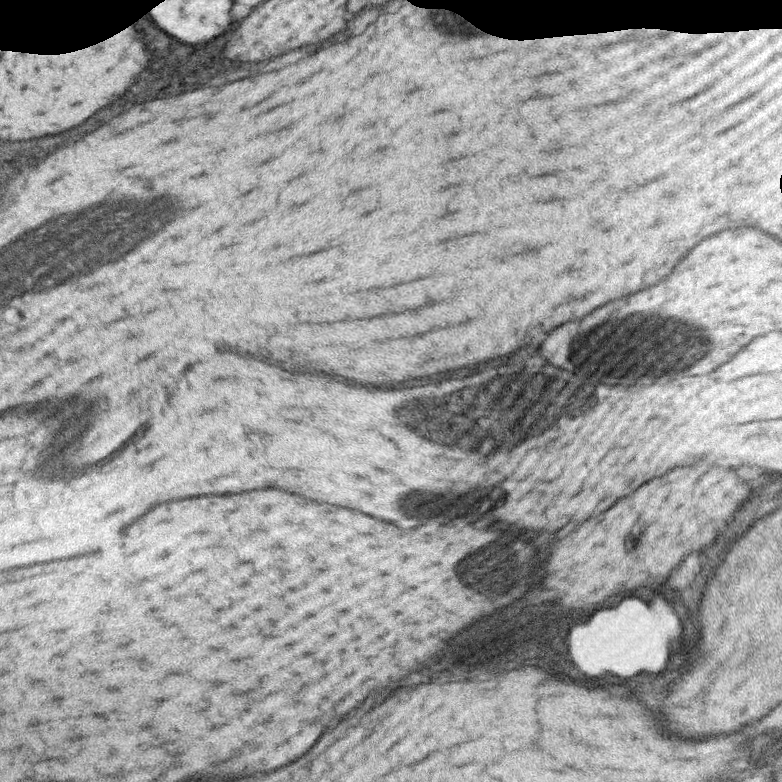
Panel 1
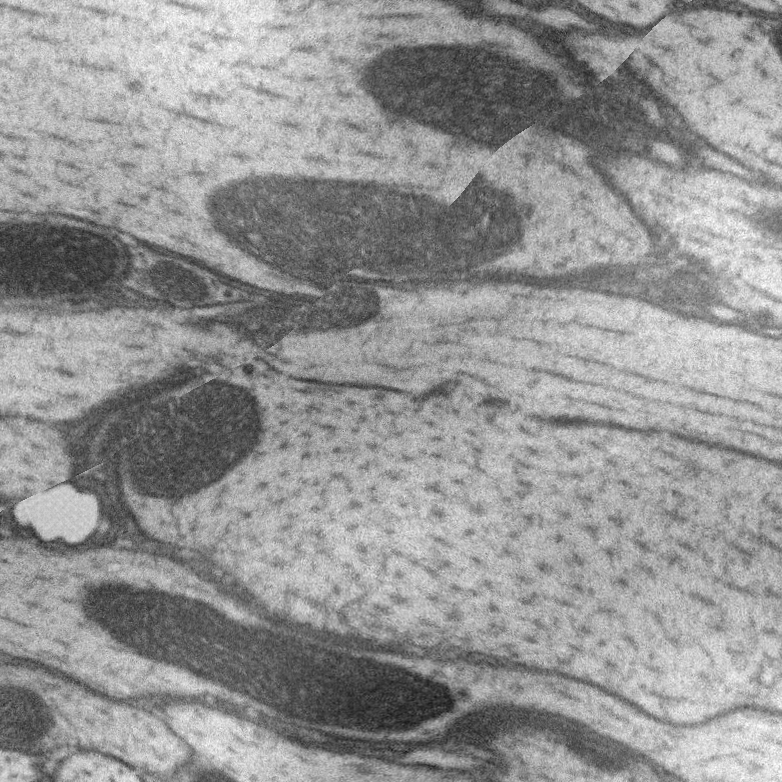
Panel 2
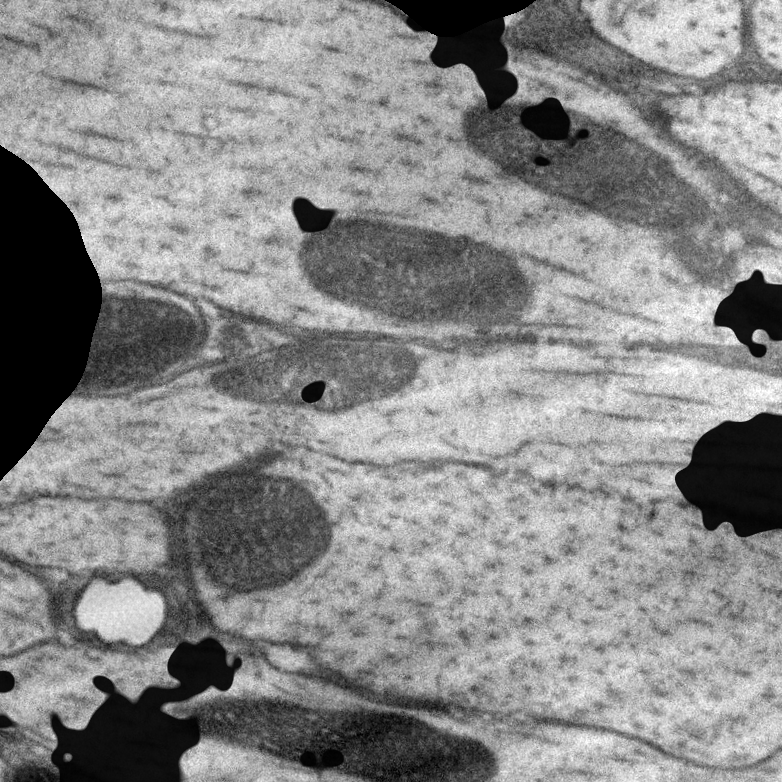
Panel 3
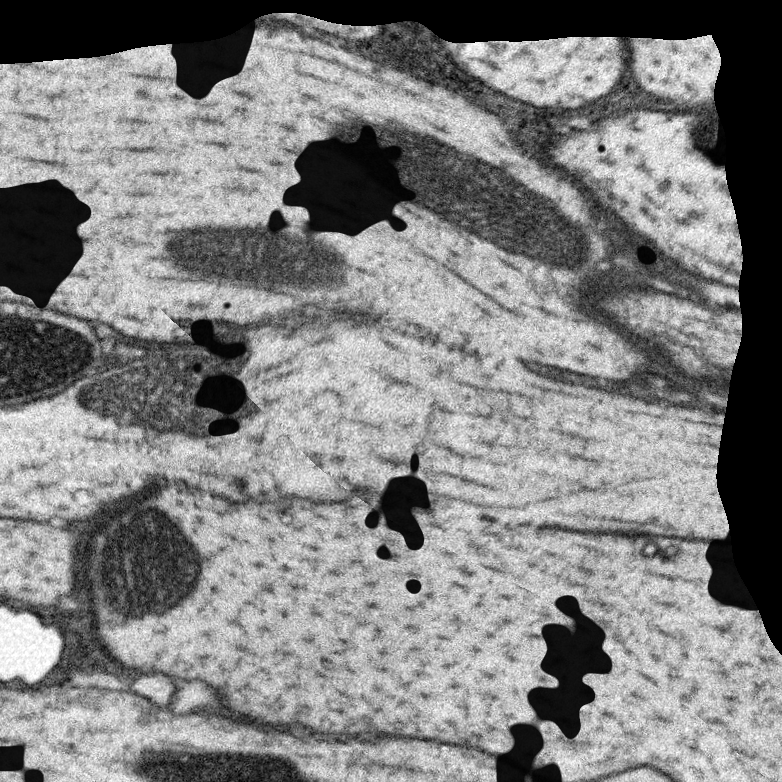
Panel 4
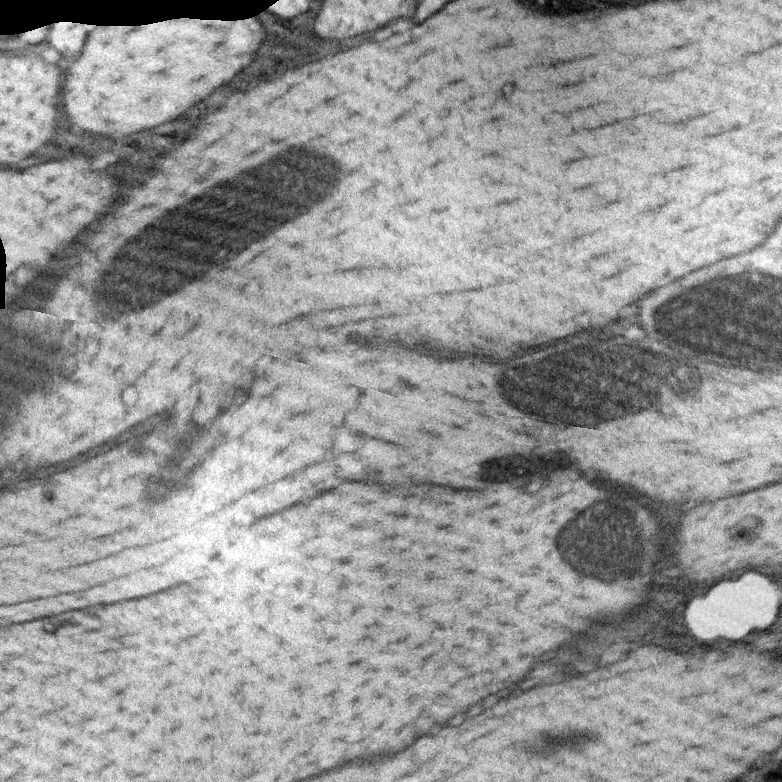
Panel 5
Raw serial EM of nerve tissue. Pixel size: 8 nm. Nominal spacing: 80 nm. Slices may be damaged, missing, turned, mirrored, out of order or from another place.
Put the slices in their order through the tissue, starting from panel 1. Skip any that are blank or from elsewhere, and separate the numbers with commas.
1, 5, 4, 3, 2

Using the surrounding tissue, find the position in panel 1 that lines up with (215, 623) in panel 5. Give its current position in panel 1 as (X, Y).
(118, 596)

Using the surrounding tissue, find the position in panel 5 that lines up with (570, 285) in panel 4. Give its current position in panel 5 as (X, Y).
(141, 318)

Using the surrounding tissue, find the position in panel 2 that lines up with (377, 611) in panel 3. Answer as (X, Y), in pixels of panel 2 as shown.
(297, 513)

